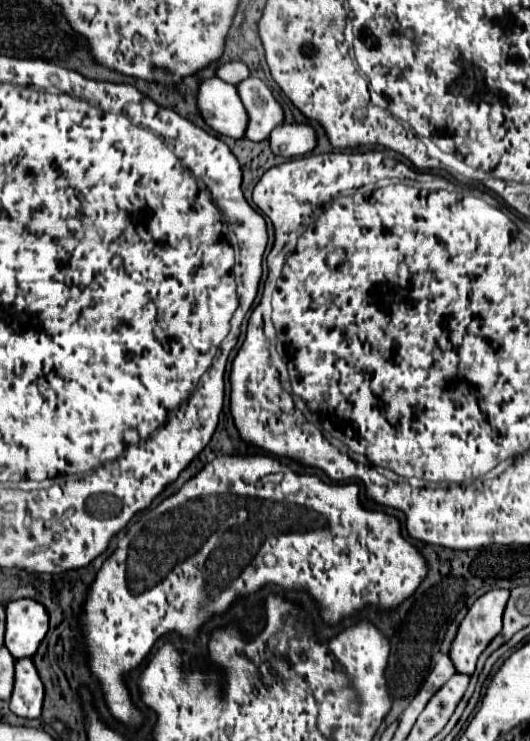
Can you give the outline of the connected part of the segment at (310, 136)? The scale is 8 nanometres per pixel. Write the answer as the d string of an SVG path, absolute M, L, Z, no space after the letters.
M308 123L280 125L276 131L272 131L270 147L276 155L284 159L302 157L316 147L316 131Z

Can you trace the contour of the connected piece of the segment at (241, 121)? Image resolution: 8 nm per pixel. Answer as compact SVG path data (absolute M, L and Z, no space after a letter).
M218 77L206 79L198 89L198 109L204 121L220 135L244 139L248 113L240 103L238 89Z

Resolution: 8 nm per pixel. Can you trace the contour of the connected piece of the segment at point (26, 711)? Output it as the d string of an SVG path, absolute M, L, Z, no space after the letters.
M24 657L16 661L16 681L10 699L10 711L16 713L18 717L36 719L40 717L42 711L42 699L44 699L44 687L32 659Z

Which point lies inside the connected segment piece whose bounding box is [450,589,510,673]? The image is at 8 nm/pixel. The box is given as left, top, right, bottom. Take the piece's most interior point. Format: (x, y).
(482, 622)

